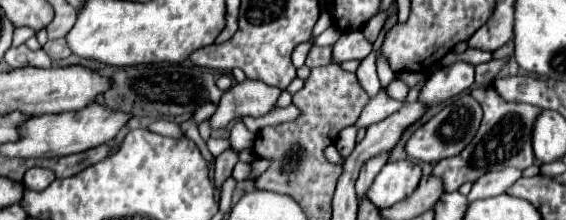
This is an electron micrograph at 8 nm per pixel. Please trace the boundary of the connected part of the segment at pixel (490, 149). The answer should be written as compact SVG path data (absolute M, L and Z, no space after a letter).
M475 87L471 89L471 97L483 107L483 121L469 143L467 149L463 149L459 155L441 159L435 167L433 173L443 181L443 193L453 193L457 191L463 183L475 181L477 177L489 173L489 171L501 171L505 167L515 167L515 169L527 169L535 163L533 147L531 147L531 129L541 113L539 107L527 105L527 103L507 103L503 101L493 87Z

